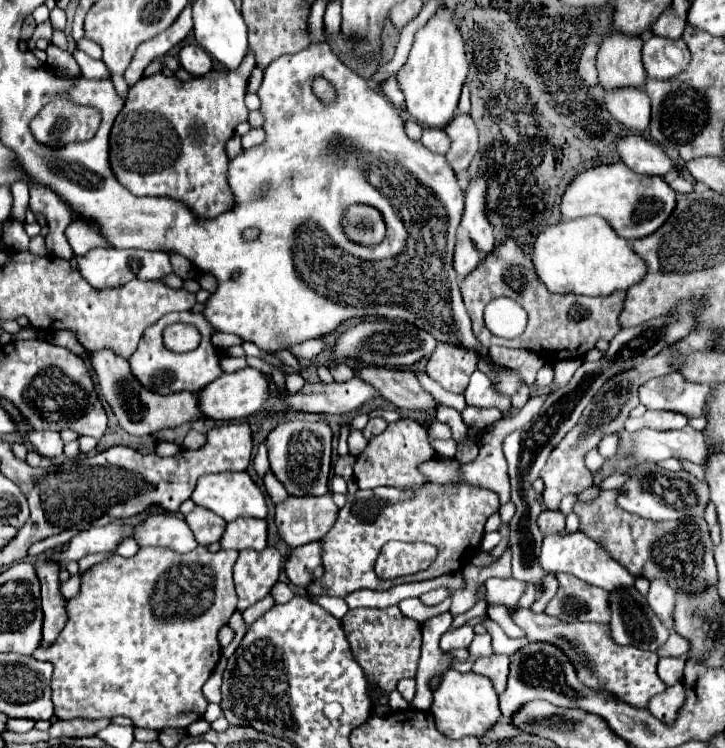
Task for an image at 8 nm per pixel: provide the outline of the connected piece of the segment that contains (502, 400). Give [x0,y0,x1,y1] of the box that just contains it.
[464,370,512,414]

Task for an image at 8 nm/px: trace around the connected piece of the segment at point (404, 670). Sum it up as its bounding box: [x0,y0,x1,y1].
[342,606,422,702]

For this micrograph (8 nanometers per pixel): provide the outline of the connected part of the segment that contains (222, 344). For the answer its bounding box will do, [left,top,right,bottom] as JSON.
[212,332,242,350]

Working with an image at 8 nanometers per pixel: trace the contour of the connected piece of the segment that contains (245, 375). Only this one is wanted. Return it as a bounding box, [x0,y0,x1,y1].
[198,368,270,420]

